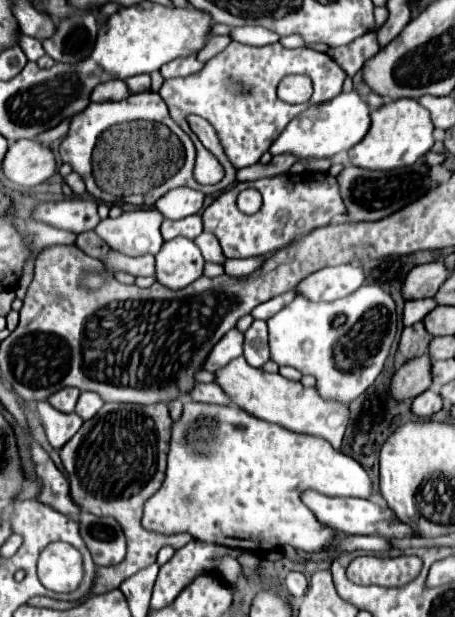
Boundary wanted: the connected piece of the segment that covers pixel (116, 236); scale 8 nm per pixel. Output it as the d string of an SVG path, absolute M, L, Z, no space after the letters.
M131 210L119 218L105 218L95 228L95 234L113 250L127 256L157 254L163 238L159 226L163 216L157 210Z

